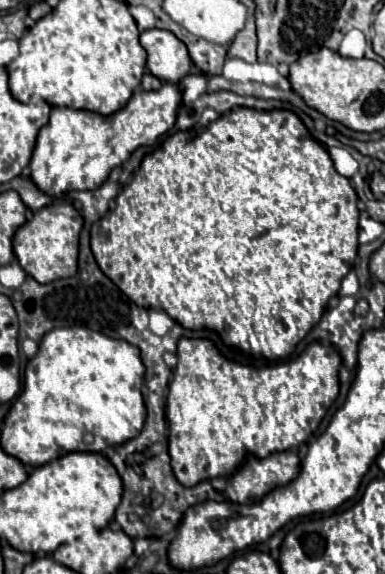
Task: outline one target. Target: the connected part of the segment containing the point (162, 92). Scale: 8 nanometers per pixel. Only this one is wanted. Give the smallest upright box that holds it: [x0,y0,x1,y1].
[30,82,182,194]

